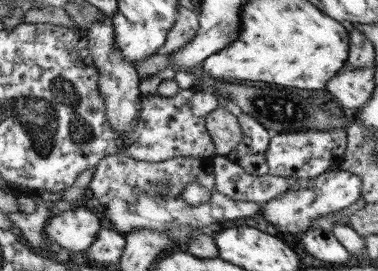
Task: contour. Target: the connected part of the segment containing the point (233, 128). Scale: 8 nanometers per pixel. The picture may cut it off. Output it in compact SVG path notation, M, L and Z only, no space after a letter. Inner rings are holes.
M221 104L207 113L204 122L217 155L226 156L227 152L239 148L242 140L241 127L235 116Z

